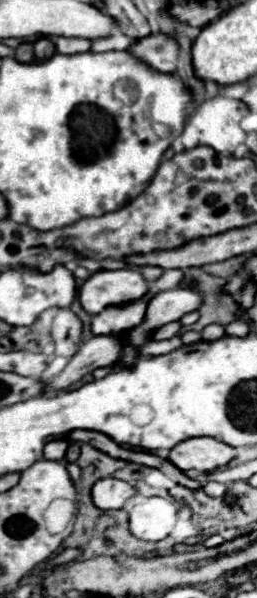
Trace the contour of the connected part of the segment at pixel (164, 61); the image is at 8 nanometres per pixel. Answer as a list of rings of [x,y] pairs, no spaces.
[[[151,33],[147,37],[133,39],[127,51],[159,73],[177,73],[181,45],[173,35]]]

